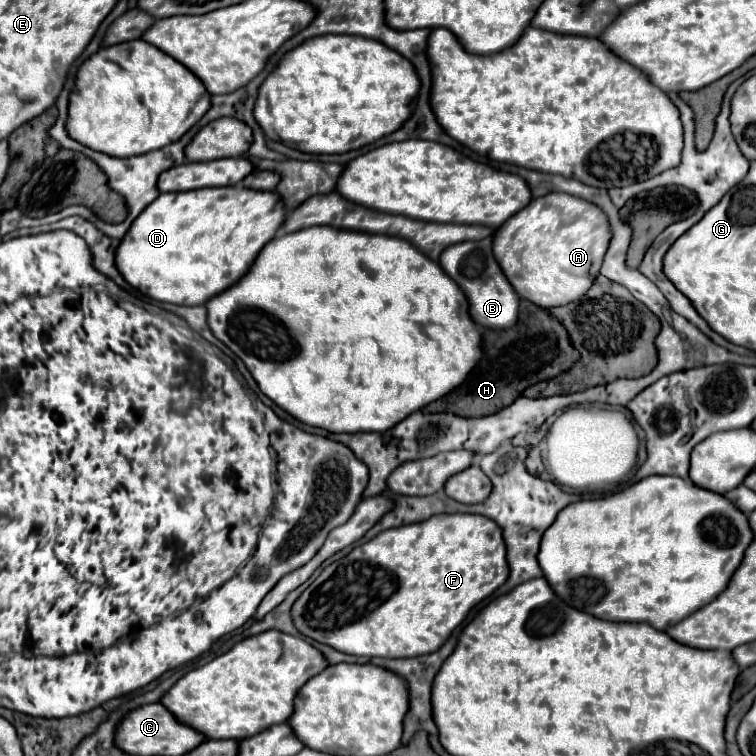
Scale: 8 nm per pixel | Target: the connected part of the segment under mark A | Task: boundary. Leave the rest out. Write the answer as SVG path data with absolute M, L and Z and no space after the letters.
M548 193L532 199L496 229L492 253L522 299L538 307L558 307L578 301L590 289L608 247L608 237L606 215L596 205L566 193Z

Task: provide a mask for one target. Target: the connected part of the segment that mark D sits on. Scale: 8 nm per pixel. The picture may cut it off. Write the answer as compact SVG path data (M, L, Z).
M240 185L208 187L188 193L160 193L128 227L116 247L116 269L142 295L172 305L202 305L212 295L232 287L252 265L260 249L284 221L280 197L272 191L254 191Z

